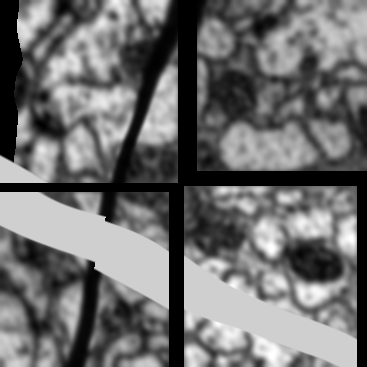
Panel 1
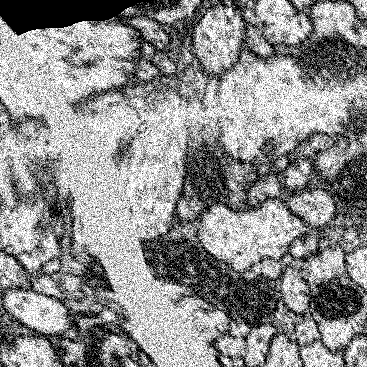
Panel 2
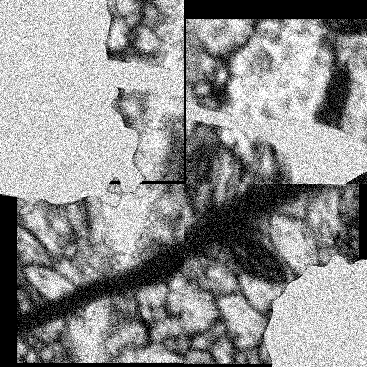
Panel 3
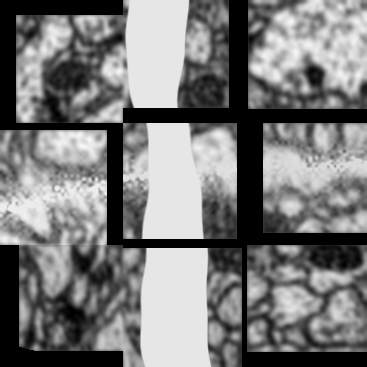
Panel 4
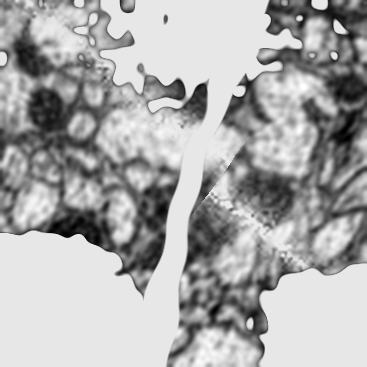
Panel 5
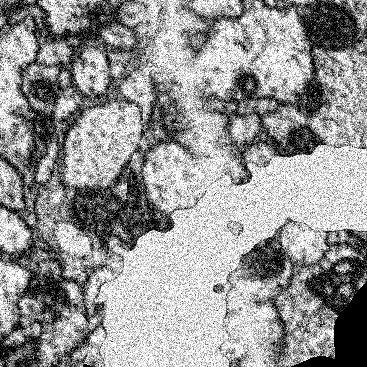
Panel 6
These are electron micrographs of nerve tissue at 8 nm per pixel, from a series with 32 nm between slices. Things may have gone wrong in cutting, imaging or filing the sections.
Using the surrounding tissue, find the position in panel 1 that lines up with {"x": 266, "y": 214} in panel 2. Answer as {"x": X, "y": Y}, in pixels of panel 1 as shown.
{"x": 284, "y": 134}

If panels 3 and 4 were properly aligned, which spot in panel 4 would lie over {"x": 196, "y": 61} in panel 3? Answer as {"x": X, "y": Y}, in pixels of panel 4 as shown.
{"x": 221, "y": 12}

